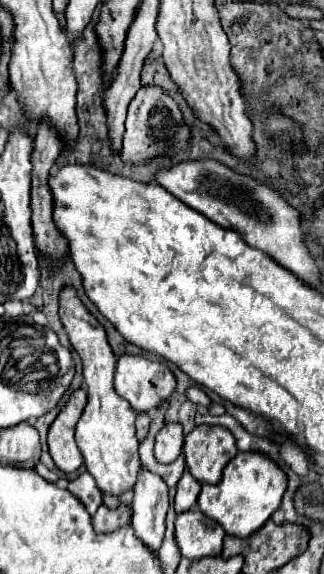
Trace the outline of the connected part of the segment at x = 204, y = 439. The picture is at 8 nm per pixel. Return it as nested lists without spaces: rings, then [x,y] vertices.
[[[195,426],[185,436],[185,462],[203,484],[217,484],[225,464],[239,452],[235,436],[225,426]]]

